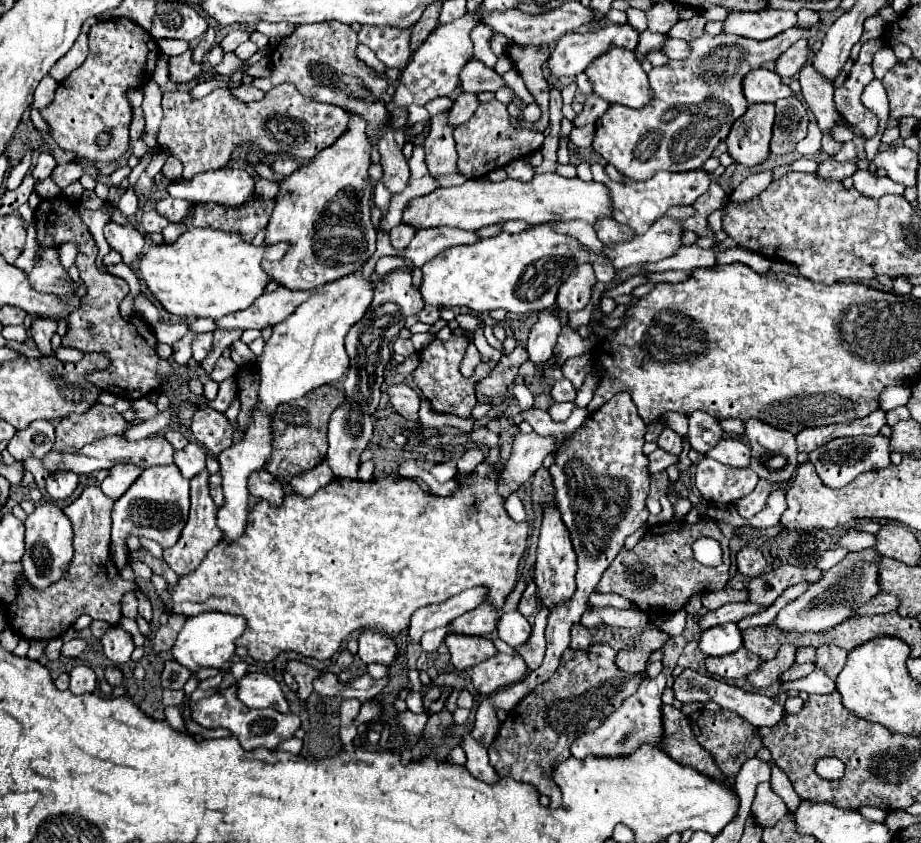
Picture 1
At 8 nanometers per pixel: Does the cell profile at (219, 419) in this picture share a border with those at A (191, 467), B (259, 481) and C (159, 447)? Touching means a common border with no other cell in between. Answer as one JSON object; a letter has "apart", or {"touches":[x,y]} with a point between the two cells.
{"A":{"touches":[202,446]},"B":"apart","C":"apart"}

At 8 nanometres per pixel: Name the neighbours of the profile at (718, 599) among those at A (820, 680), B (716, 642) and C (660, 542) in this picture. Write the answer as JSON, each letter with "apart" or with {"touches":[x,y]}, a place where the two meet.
{"A":"apart","B":"apart","C":{"touches":[713,591]}}

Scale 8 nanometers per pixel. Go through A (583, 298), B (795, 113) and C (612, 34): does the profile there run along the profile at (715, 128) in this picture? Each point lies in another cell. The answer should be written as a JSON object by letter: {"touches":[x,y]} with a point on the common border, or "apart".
{"A":"apart","B":"apart","C":"apart"}

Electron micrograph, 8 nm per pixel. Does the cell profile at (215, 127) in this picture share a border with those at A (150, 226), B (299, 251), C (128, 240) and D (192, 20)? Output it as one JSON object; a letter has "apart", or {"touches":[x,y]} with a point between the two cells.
{"A":"apart","B":{"touches":[331,144]},"C":"apart","D":"apart"}

